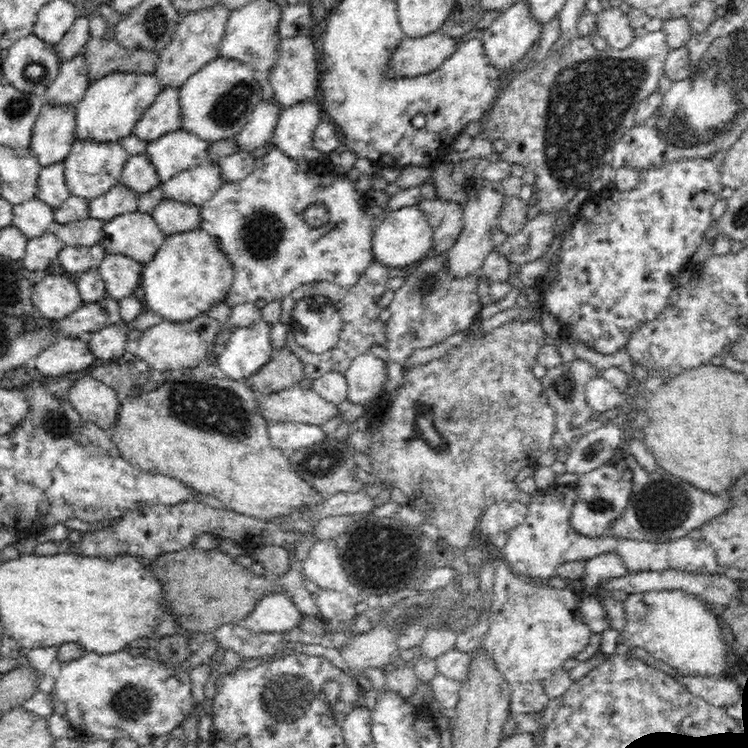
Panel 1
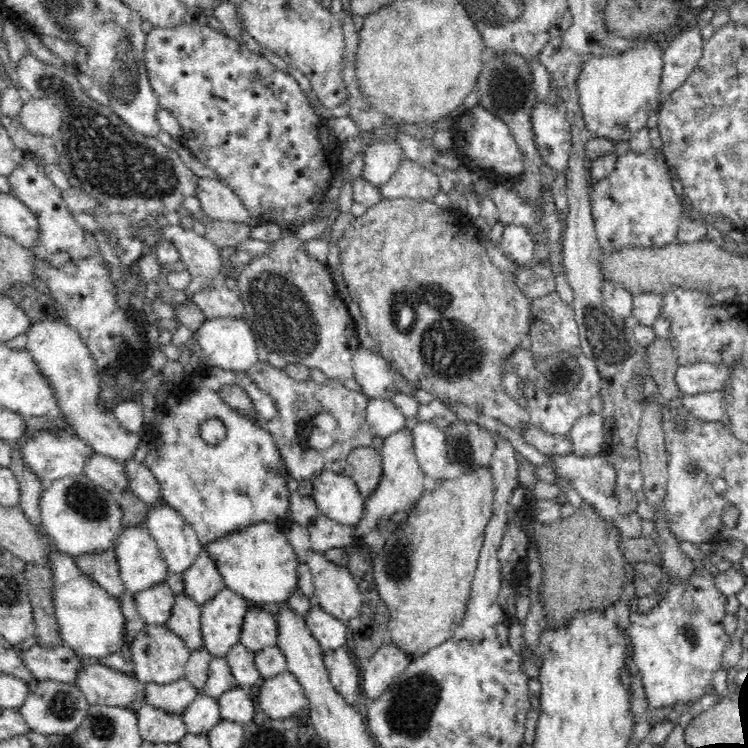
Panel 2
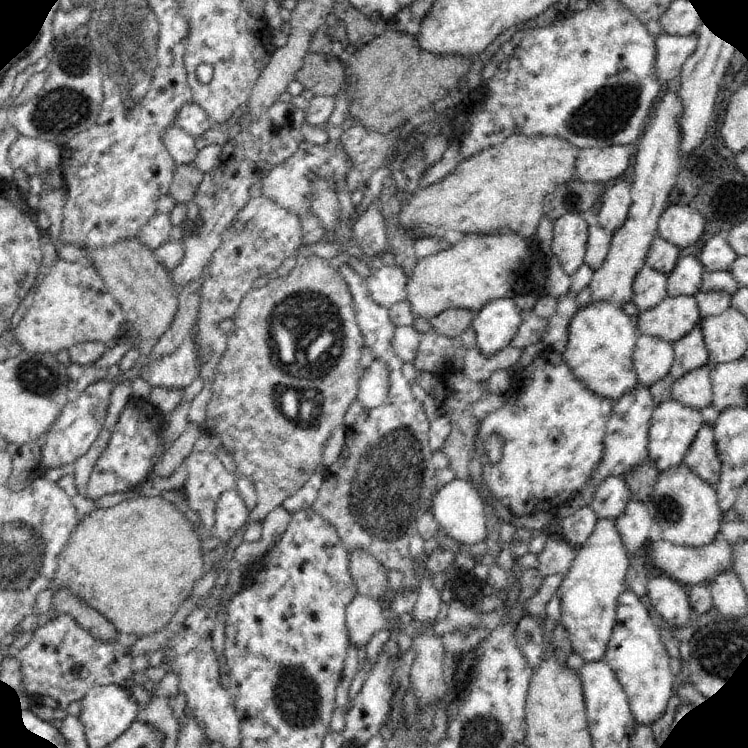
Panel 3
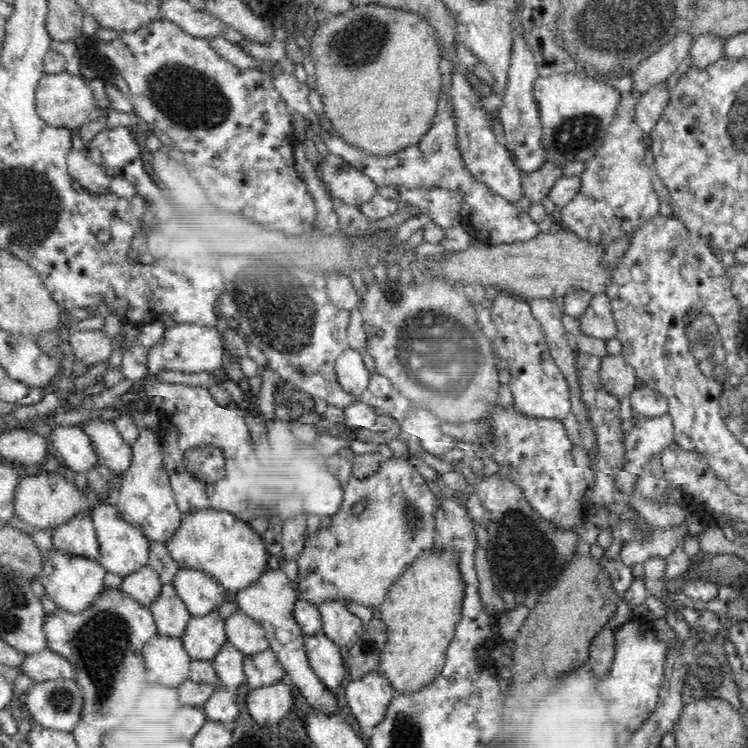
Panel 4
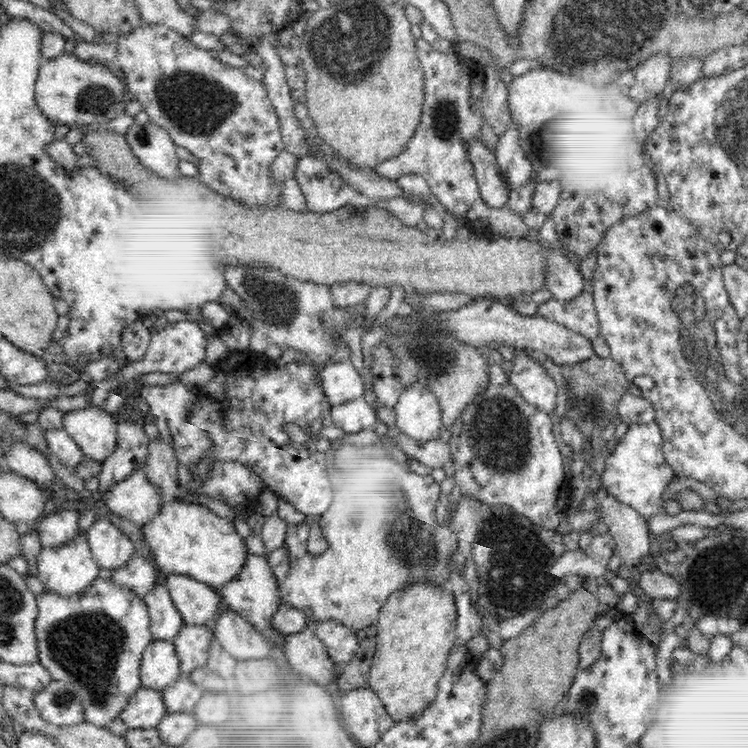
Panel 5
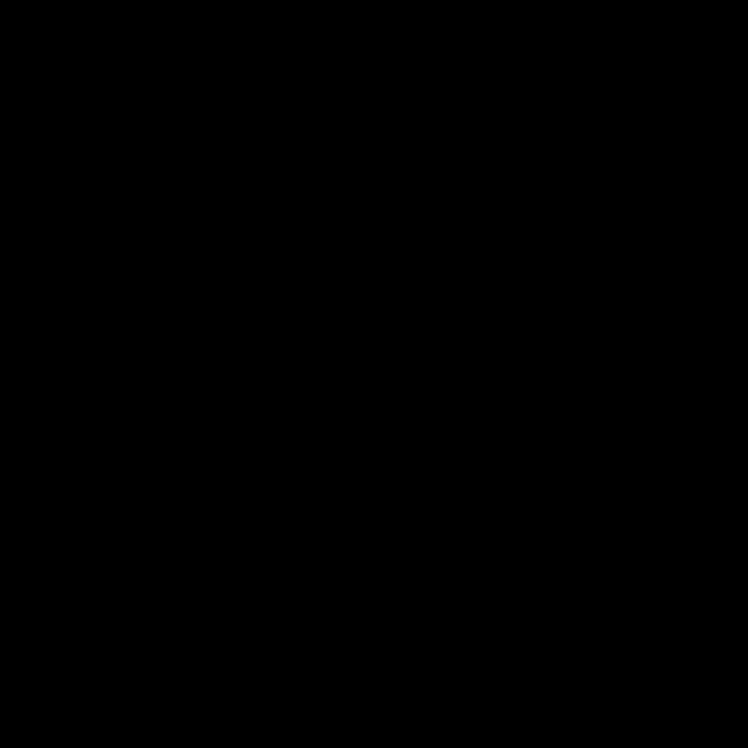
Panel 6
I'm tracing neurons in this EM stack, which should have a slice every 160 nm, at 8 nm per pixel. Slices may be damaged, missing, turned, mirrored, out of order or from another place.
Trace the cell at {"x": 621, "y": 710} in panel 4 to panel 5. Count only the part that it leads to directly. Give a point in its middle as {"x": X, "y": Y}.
{"x": 619, "y": 695}

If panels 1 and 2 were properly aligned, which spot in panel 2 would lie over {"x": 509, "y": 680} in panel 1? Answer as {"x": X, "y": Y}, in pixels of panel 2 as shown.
{"x": 682, "y": 243}

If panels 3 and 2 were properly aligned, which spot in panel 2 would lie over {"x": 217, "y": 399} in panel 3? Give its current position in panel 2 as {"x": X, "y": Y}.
{"x": 464, "y": 243}

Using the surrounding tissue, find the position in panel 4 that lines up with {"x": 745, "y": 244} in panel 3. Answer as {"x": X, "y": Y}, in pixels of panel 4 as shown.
{"x": 221, "y": 734}

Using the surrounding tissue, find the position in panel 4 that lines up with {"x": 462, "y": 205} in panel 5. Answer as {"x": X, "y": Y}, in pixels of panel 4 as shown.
{"x": 463, "y": 208}

